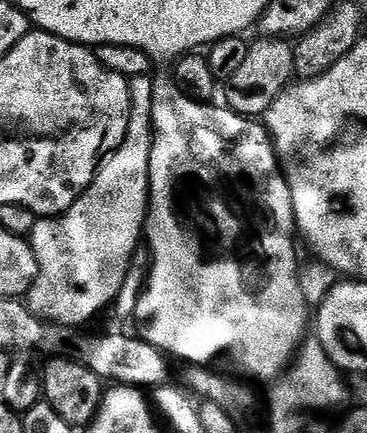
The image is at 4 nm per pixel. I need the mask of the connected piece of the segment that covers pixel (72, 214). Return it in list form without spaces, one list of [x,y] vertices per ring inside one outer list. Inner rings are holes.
[[[150,76],[130,78],[131,86],[131,110],[129,111],[129,131],[125,131],[125,139],[121,143],[121,147],[117,147],[110,157],[104,160],[100,165],[97,175],[93,179],[93,183],[88,189],[78,197],[73,203],[73,207],[69,207],[60,213],[58,217],[44,217],[36,220],[33,231],[30,235],[31,250],[37,259],[37,267],[39,274],[33,283],[33,287],[25,295],[25,304],[32,313],[42,317],[44,321],[53,321],[56,325],[69,325],[72,327],[83,327],[86,321],[91,321],[103,308],[114,306],[117,295],[121,291],[121,283],[125,283],[125,275],[129,271],[129,263],[133,259],[133,251],[144,240],[145,226],[147,224],[147,211],[151,203],[151,184],[149,183],[149,159],[153,151],[153,143],[155,142],[155,128],[153,127],[153,95],[155,94],[155,85]]]

